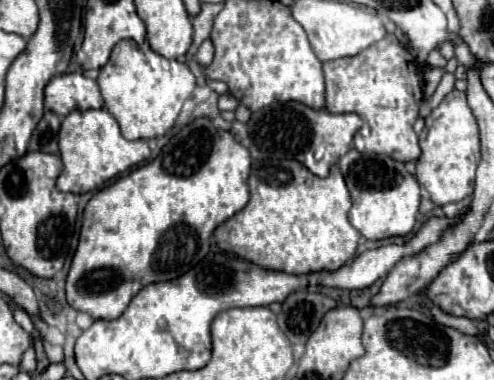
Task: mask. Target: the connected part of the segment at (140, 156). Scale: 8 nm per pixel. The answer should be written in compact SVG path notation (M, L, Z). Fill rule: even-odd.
M106 108L72 112L62 120L62 126L60 126L60 156L62 156L64 168L62 168L62 174L58 176L56 186L62 192L72 192L72 194L98 190L104 182L112 180L116 174L122 174L132 166L138 166L142 162L156 158L174 134L175 131L171 131L164 136L148 140L128 140L120 134L118 122Z

